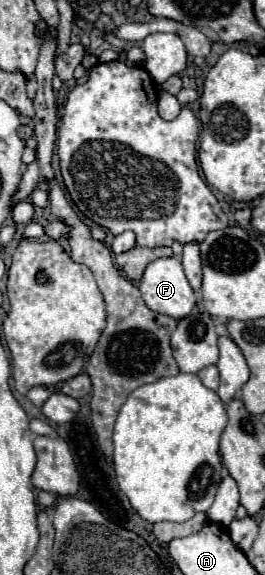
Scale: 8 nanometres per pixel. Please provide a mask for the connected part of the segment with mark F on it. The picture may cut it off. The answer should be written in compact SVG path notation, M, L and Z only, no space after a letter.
M175 257L153 261L139 281L139 291L151 311L169 315L177 321L187 317L197 303L195 291L183 273L181 261Z

